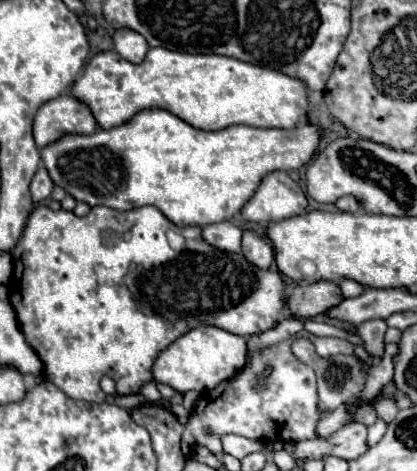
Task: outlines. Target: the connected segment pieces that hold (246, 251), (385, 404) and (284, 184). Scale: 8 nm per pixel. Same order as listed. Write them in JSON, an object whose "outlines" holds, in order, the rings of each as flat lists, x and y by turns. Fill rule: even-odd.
{"outlines":[[[246,230,242,236,242,254,250,264,254,264,262,270,268,270,274,260,272,246,262,236,258,236,250,230]],[[380,400,374,404,374,407,386,424,390,424,394,420,399,410,392,400]],[[286,172,268,174,256,194,242,208,242,216,248,222,268,224,302,214,308,208,308,198]]]}

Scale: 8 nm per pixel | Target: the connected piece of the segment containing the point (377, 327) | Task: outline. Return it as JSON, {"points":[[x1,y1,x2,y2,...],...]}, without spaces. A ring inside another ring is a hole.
{"points":[[368,320,356,328,356,334,364,342,364,350,372,358,380,358,384,354,384,332,386,332,384,320]]}

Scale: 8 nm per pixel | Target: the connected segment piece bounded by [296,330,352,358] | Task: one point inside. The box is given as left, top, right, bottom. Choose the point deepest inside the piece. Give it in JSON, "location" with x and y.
{"location":[325,347]}

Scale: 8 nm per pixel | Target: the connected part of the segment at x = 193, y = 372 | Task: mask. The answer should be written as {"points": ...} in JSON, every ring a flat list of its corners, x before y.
{"points":[[198,326,180,338,176,338,168,348,164,348,152,366,154,382,168,384,178,392,204,392,214,390,220,382,230,380,246,364,246,338,226,332,216,326]]}

